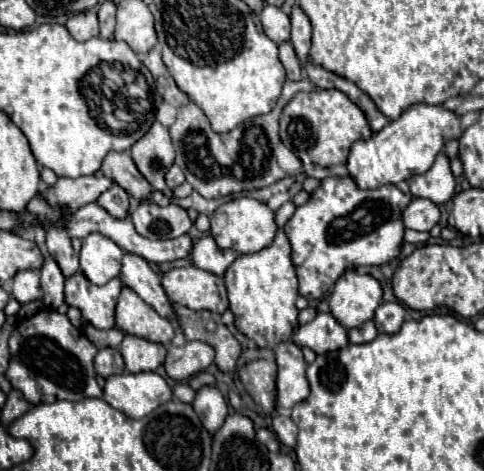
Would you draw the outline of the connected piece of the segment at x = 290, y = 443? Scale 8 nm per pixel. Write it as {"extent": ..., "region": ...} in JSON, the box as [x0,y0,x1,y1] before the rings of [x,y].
{"extent":[272,414,298,448],"region":[[[278,414],[278,416],[274,416],[272,428],[274,428],[274,432],[276,432],[280,444],[284,444],[284,446],[288,446],[288,448],[294,448],[294,446],[296,446],[298,428],[296,428],[296,424],[292,422],[290,416],[286,416],[286,414]]]}

